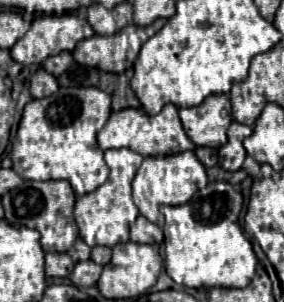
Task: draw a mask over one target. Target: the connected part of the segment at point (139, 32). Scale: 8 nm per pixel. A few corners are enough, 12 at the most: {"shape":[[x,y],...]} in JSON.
{"shape":[[166,19],[92,35],[72,51],[88,67],[122,73]]}

